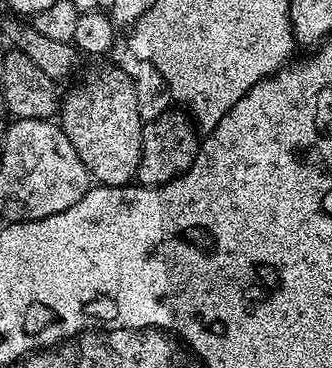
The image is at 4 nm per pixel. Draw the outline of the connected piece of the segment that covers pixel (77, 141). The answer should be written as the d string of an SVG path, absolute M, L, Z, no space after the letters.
M103 67L96 75L84 81L83 87L75 87L61 99L61 115L71 119L71 127L66 128L73 149L77 149L77 157L85 165L96 184L105 187L126 187L135 179L137 165L143 156L141 141L143 140L144 121L138 115L137 95L134 93L132 76L119 67Z

